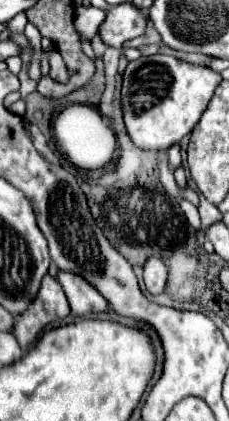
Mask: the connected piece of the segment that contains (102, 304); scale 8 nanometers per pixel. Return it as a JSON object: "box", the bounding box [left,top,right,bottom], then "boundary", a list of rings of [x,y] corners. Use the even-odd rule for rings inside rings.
{"box":[58,271,108,315],"boundary":[[[58,271],[58,281],[64,287],[64,293],[68,297],[68,303],[70,303],[70,309],[74,315],[100,313],[100,311],[108,309],[108,301],[84,277],[70,273],[70,271]]]}

